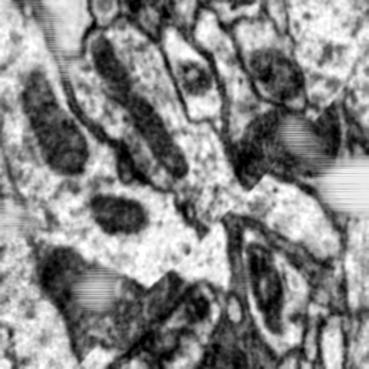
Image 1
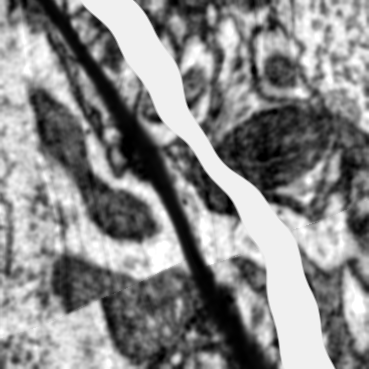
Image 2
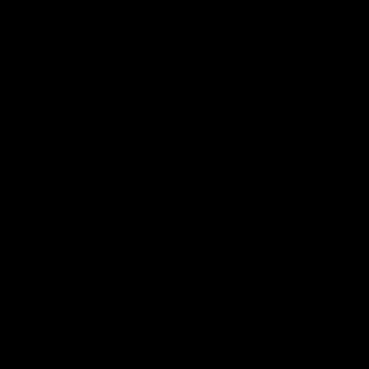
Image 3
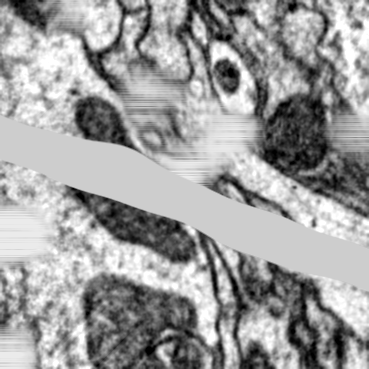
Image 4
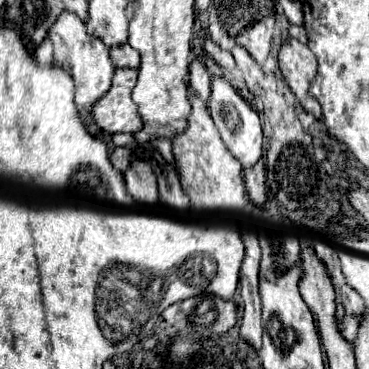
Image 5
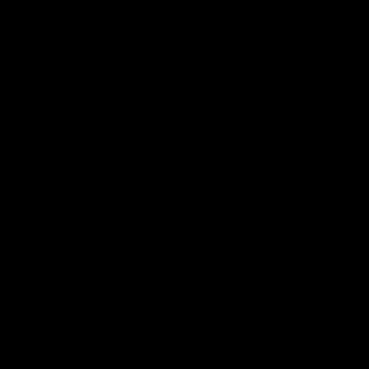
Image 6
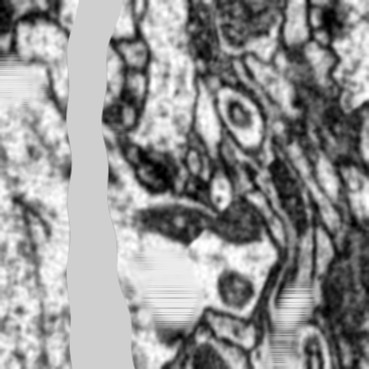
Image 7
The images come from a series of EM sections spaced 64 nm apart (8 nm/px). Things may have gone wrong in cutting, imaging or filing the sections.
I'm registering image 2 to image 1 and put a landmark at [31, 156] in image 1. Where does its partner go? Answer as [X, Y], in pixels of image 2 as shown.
[28, 142]

